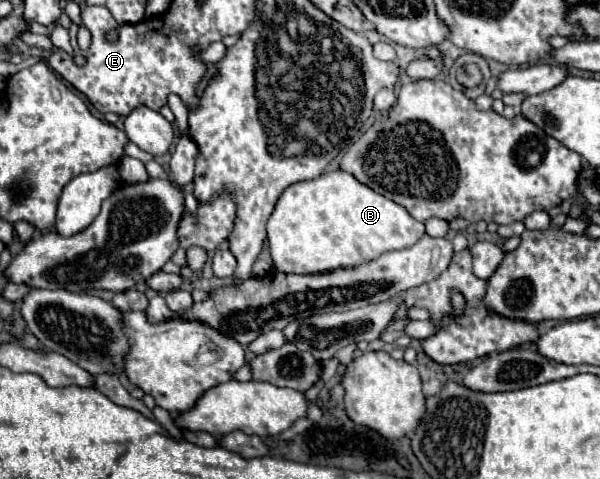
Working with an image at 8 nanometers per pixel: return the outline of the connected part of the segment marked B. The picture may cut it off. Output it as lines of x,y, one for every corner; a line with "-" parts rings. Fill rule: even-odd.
345,170
325,172
319,178
287,186
279,196
275,210
267,222
267,240
273,264
279,272
293,274
313,274
335,270
339,266
355,266
359,262
377,258
385,250
401,250
403,244
415,244
423,234
423,222
417,222
409,216
409,212
403,206
377,194

